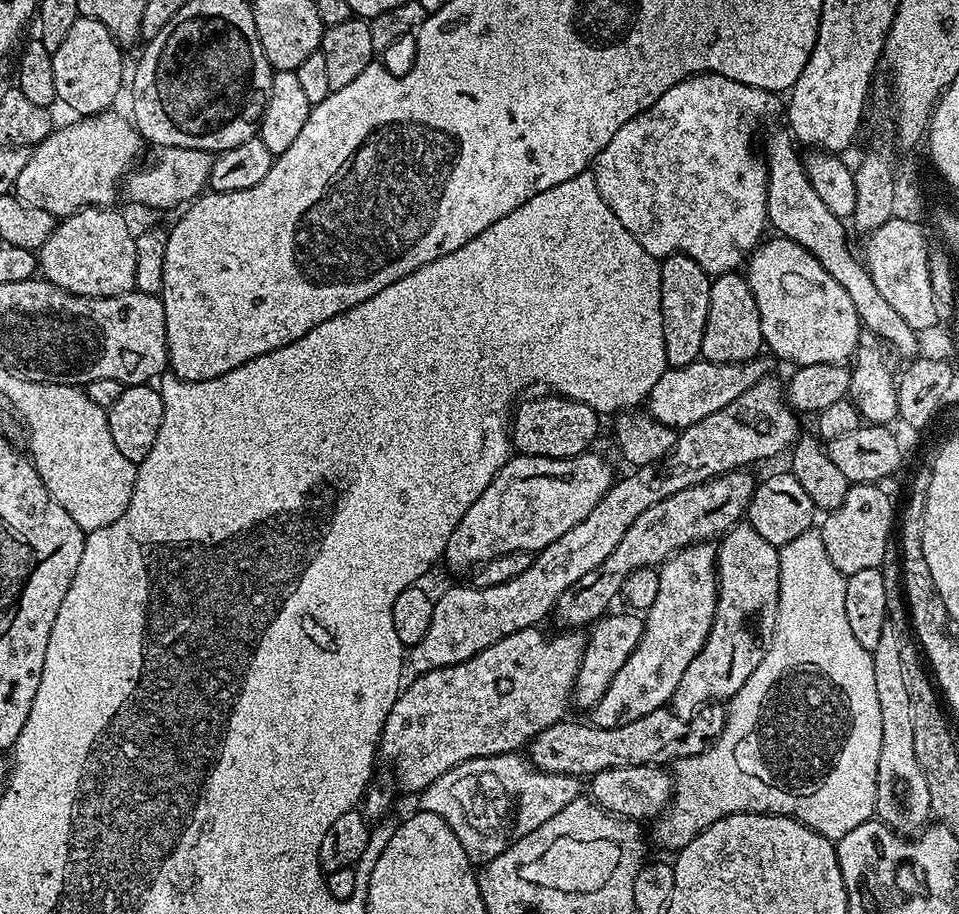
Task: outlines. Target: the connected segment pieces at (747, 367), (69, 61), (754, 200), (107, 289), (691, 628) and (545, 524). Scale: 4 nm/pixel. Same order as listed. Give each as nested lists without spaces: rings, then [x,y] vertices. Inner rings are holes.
[[[701,358],[686,366],[677,368],[670,366],[650,390],[646,401],[646,411],[658,422],[683,430],[694,426],[694,422],[702,422],[702,418],[710,418],[710,414],[722,410],[722,406],[730,406],[734,398],[746,394],[750,386],[754,386],[768,375],[768,364],[764,358],[743,360],[733,364],[719,364]]]
[[[81,16],[74,22],[70,34],[66,34],[62,46],[52,53],[54,62],[54,86],[56,99],[65,104],[77,117],[93,116],[109,111],[120,96],[120,87],[125,87],[124,60],[120,57],[121,45],[102,22],[89,16]]]
[[[716,72],[690,76],[674,86],[670,86],[670,90],[666,90],[666,94],[662,94],[662,98],[658,98],[658,102],[654,102],[654,106],[650,106],[645,112],[640,112],[634,118],[630,118],[630,122],[626,122],[626,126],[622,126],[622,130],[618,130],[618,134],[614,134],[614,138],[610,138],[607,146],[596,156],[594,175],[602,202],[606,202],[606,206],[610,206],[610,210],[614,210],[614,218],[618,218],[618,222],[622,222],[622,226],[626,226],[626,230],[630,230],[630,234],[634,234],[634,238],[638,238],[638,246],[642,246],[642,250],[646,250],[646,254],[657,258],[673,256],[676,252],[689,256],[694,258],[694,262],[698,262],[698,266],[702,266],[702,270],[712,278],[720,276],[723,272],[737,271],[745,263],[749,253],[761,243],[762,237],[765,235],[765,233],[763,234],[764,228],[766,229],[766,225],[769,223],[767,214],[768,174],[765,161],[758,148],[752,145],[752,139],[756,136],[756,127],[763,120],[770,119],[779,108],[781,111],[782,100],[777,93],[767,92],[758,86],[746,86],[742,82],[734,82],[734,78],[726,78]]]
[[[115,207],[107,208],[83,208],[73,214],[73,216],[65,216],[57,223],[56,229],[50,234],[50,238],[46,238],[44,245],[38,249],[38,272],[43,279],[49,280],[54,286],[62,286],[62,290],[70,290],[74,294],[82,294],[83,296],[117,296],[118,294],[126,294],[136,288],[135,272],[138,266],[138,254],[136,253],[136,236],[132,228],[128,225],[128,220],[120,212],[115,212]]]
[[[712,542],[691,544],[669,556],[658,571],[658,594],[643,617],[644,629],[636,649],[622,670],[614,674],[614,682],[590,709],[590,720],[597,728],[626,726],[634,718],[642,718],[671,701],[686,666],[702,648],[716,613],[716,550]]]
[[[596,450],[566,458],[513,455],[498,470],[490,486],[482,490],[478,502],[462,514],[444,547],[443,559],[452,568],[472,570],[502,554],[540,552],[550,542],[558,542],[566,530],[578,526],[613,483],[611,466]]]

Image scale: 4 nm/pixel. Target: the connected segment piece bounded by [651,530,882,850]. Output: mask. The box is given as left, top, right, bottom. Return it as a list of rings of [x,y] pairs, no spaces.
[[[809,530],[798,534],[792,542],[782,545],[779,554],[780,593],[776,611],[776,629],[772,641],[768,643],[768,651],[764,653],[762,662],[758,662],[754,674],[746,678],[742,690],[732,695],[726,708],[724,729],[718,734],[718,738],[713,740],[702,754],[687,756],[671,765],[670,772],[674,779],[670,806],[665,808],[651,825],[653,838],[664,848],[672,848],[671,850],[684,848],[694,837],[702,834],[702,830],[735,812],[765,812],[771,816],[793,816],[833,842],[850,834],[854,826],[862,826],[862,822],[873,819],[876,810],[878,750],[882,750],[882,710],[878,710],[878,690],[874,687],[872,654],[859,644],[858,638],[854,638],[853,632],[850,631],[850,621],[846,619],[846,578],[834,566],[834,562],[830,562],[830,554],[826,554],[826,546],[822,546],[819,531]]]

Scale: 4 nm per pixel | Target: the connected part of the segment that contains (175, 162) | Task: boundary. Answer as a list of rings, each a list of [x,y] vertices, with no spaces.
[[[160,148],[157,153],[149,164],[141,163],[126,177],[126,196],[128,192],[134,203],[145,204],[148,208],[179,209],[205,191],[212,169],[213,153],[193,148]]]

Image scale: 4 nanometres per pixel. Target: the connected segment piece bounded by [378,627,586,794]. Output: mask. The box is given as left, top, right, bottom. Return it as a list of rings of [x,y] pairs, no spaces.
[[[539,627],[518,630],[514,634],[502,638],[490,646],[486,646],[486,650],[474,654],[466,662],[458,662],[454,666],[446,666],[445,668],[432,668],[429,672],[419,673],[415,677],[416,681],[409,688],[407,685],[401,691],[399,698],[394,702],[394,706],[384,723],[384,729],[380,735],[378,756],[383,763],[385,760],[392,767],[392,772],[396,775],[396,784],[402,791],[419,794],[432,785],[438,778],[442,778],[442,774],[446,774],[454,766],[458,766],[467,760],[482,758],[483,756],[506,756],[519,753],[527,745],[528,741],[533,740],[542,730],[546,730],[560,720],[565,719],[567,712],[564,711],[567,710],[568,704],[570,708],[570,701],[573,699],[576,687],[576,675],[580,669],[581,659],[584,657],[586,636],[580,630],[556,630],[553,636],[544,637],[540,631]]]

